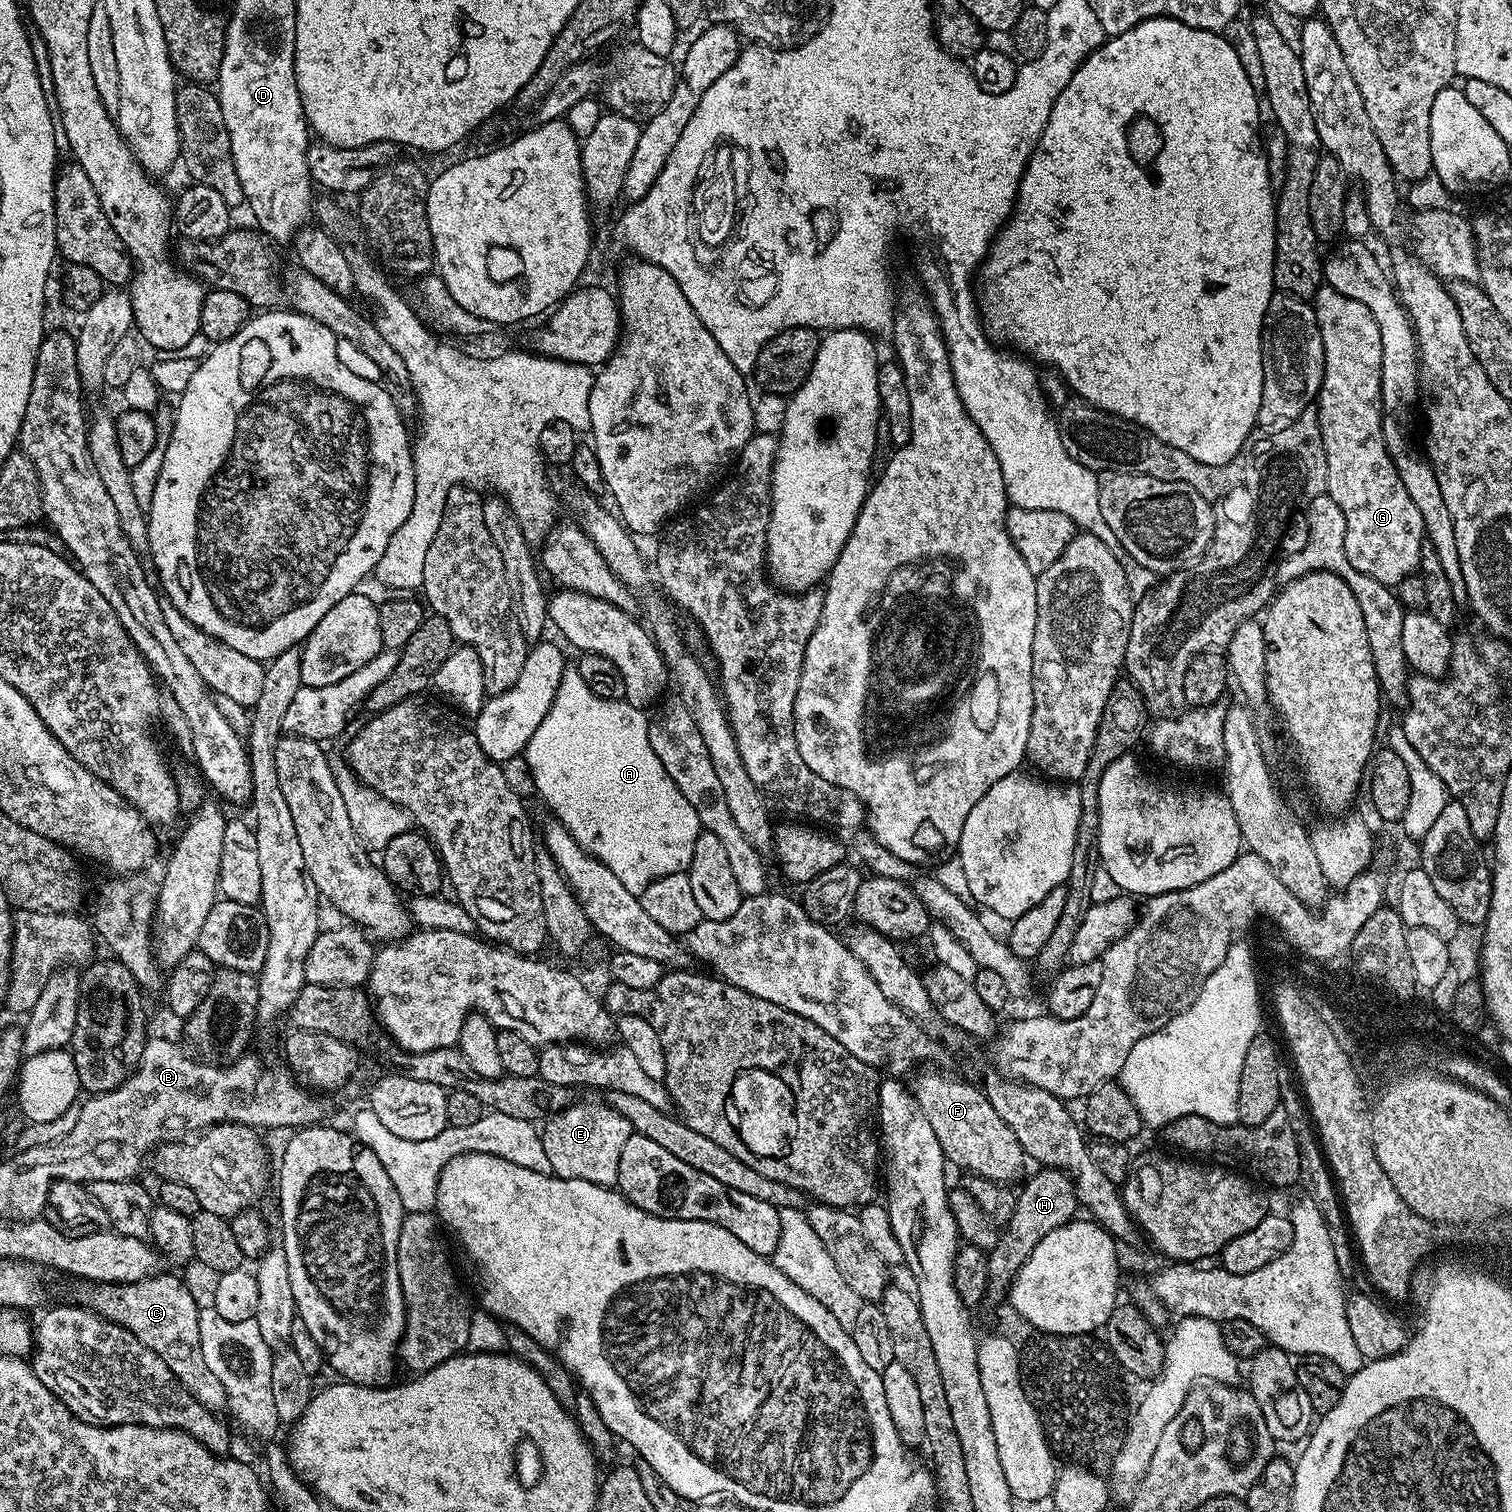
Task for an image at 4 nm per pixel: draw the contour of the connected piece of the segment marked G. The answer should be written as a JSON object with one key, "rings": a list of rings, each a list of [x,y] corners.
{"rings":[[[1322,286],[1316,292],[1314,307],[1324,351],[1324,377],[1314,407],[1316,420],[1322,430],[1322,446],[1326,450],[1326,494],[1338,502],[1342,515],[1346,517],[1346,558],[1350,558],[1350,566],[1354,566],[1354,570],[1362,570],[1362,574],[1374,578],[1380,584],[1395,586],[1419,569],[1426,539],[1422,516],[1407,494],[1383,438],[1385,412],[1380,394],[1382,339],[1378,322],[1361,302],[1327,286]]]}

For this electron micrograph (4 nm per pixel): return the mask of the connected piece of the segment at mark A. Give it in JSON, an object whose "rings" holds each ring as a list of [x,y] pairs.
{"rings":[[[568,666],[558,682],[554,702],[546,718],[542,718],[542,726],[534,730],[534,738],[530,738],[522,753],[532,784],[548,803],[551,815],[570,830],[582,850],[602,862],[626,890],[637,894],[666,874],[687,872],[690,858],[694,858],[694,842],[698,842],[702,831],[694,806],[682,796],[682,790],[678,790],[650,746],[649,721],[645,709],[630,706],[625,699],[598,698],[590,690],[586,676]]]}

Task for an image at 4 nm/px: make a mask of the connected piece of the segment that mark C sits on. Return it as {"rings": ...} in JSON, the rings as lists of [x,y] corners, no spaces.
{"rings":[[[156,1272],[135,1284],[96,1284],[91,1288],[88,1304],[93,1311],[105,1320],[122,1326],[154,1354],[158,1354],[162,1362],[170,1367],[181,1388],[211,1413],[218,1414],[220,1410],[227,1409],[225,1386],[209,1369],[201,1352],[198,1327],[200,1304],[178,1277]]]}

